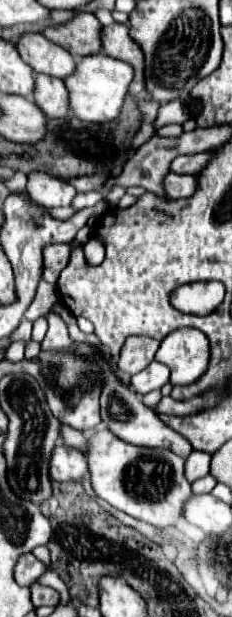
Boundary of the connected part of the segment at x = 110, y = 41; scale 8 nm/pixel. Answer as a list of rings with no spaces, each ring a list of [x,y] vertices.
[[[111,23],[101,29],[101,47],[109,57],[129,63],[135,71],[129,85],[129,93],[141,93],[143,87],[143,51],[129,37],[129,27],[123,23]]]

